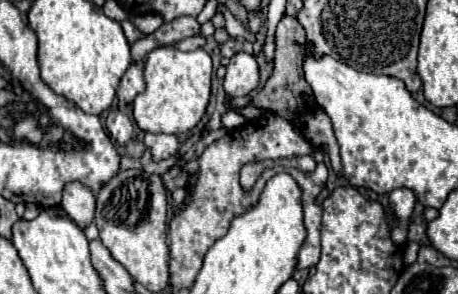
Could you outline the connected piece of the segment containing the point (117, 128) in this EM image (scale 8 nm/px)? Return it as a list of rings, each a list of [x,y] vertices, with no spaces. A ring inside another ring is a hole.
[[[113,107],[107,115],[107,131],[109,135],[119,143],[119,145],[125,145],[131,135],[133,135],[133,123],[131,119],[127,117],[127,113],[123,113],[119,107]]]

